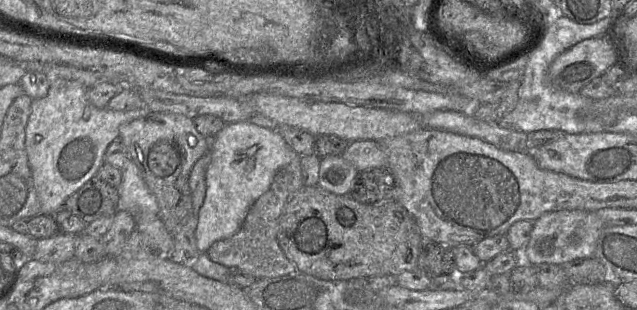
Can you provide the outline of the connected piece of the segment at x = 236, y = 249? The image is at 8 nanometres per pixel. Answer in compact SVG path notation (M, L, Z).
M296 157L276 173L270 188L251 206L241 228L233 236L210 246L206 252L208 257L228 268L241 269L256 279L280 277L298 271L279 246L277 233L279 219L289 197L303 186L300 157Z

